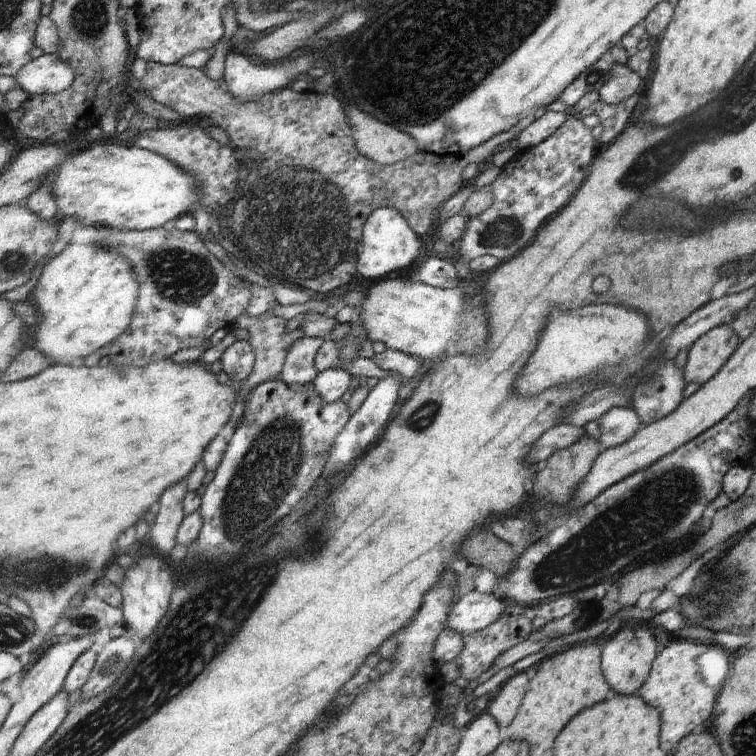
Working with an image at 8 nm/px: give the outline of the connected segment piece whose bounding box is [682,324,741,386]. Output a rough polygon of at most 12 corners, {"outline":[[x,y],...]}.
{"outline":[[733,324],[713,327],[688,348],[686,384],[705,384],[741,340]]}

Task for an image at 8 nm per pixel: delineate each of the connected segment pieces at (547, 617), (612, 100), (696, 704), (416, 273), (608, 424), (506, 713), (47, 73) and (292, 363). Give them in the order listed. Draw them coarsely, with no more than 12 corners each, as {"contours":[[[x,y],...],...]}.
{"contours":[[[571,594],[510,604],[495,624],[463,635],[462,676],[479,678],[498,656],[572,615]],[[615,64],[600,100],[616,105],[637,92],[639,78]],[[674,636],[637,696],[661,742],[700,729],[729,675],[720,644]],[[428,258],[412,268],[412,281],[441,289],[458,288],[452,263]],[[617,407],[599,420],[607,449],[629,440],[641,427],[631,408]],[[524,670],[499,687],[486,712],[501,728],[516,720],[530,679]],[[44,54],[14,78],[29,95],[56,95],[76,72]],[[320,337],[293,342],[279,378],[289,385],[314,383]]]}

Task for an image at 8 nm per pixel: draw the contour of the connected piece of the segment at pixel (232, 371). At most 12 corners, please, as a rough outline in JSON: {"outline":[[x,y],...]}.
{"outline":[[235,342],[222,354],[231,381],[246,381],[256,355],[249,342]]}

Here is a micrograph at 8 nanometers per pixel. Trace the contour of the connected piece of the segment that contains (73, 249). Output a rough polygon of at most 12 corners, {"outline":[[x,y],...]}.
{"outline":[[69,244],[32,293],[32,342],[55,365],[121,337],[136,314],[132,263]]}

